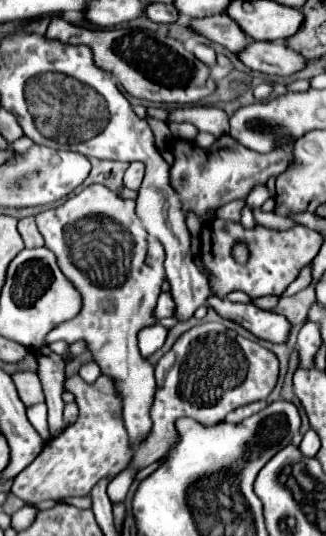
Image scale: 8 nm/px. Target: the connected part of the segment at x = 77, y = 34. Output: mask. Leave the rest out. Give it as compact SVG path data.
M51 16L47 38L61 40L65 44L87 44L93 50L95 64L103 70L109 70L123 88L141 100L165 102L165 104L197 104L205 96L217 90L215 80L211 78L211 68L189 54L181 42L173 38L157 40L155 32L141 28L109 28L109 30L91 30L85 26L75 26L63 16Z

